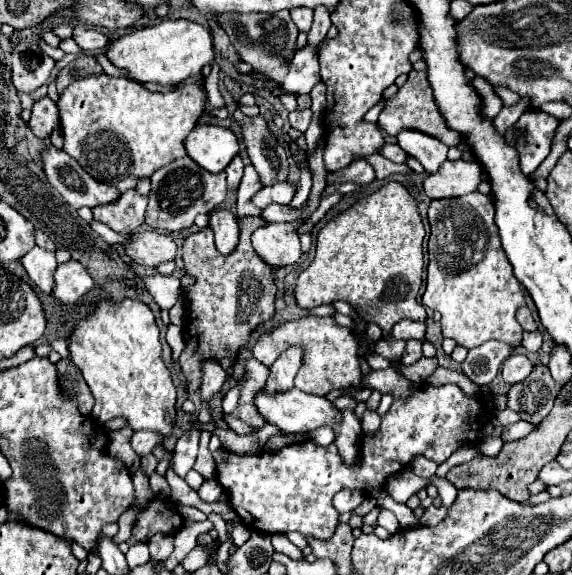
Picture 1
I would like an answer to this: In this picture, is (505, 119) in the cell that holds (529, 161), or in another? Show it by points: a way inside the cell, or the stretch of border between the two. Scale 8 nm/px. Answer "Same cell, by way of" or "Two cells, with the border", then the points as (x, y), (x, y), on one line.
Two cells, with the border (503, 135), (520, 119), (520, 116), (522, 116), (524, 112), (533, 109)

